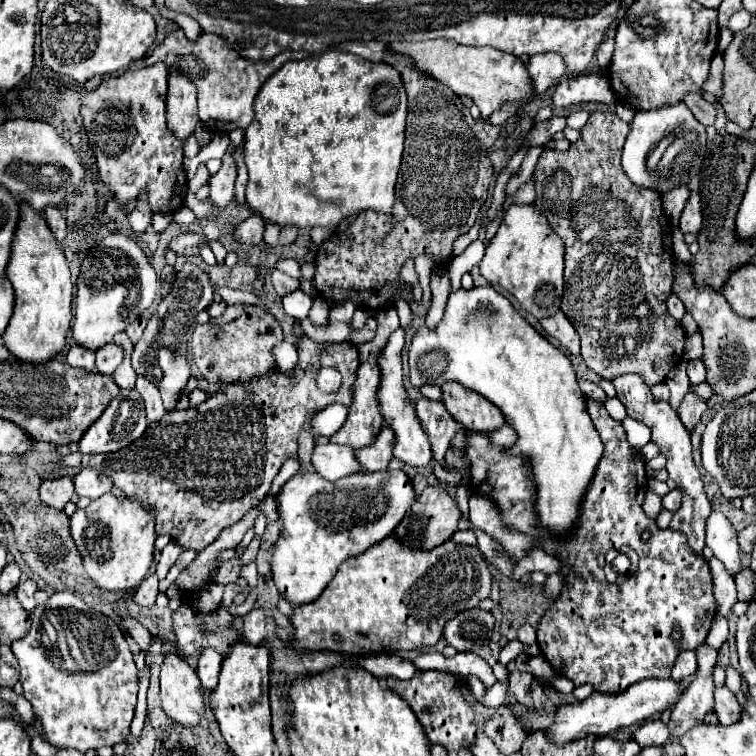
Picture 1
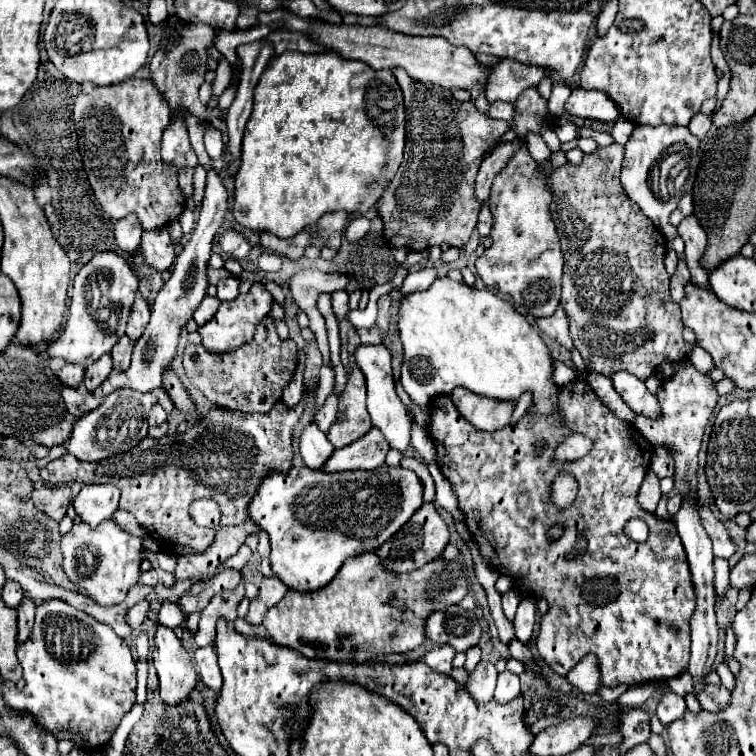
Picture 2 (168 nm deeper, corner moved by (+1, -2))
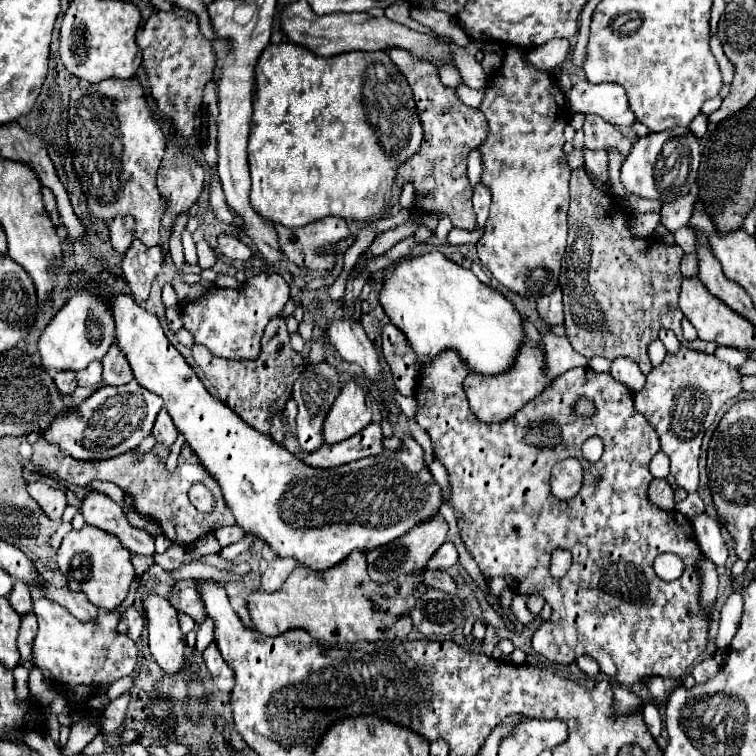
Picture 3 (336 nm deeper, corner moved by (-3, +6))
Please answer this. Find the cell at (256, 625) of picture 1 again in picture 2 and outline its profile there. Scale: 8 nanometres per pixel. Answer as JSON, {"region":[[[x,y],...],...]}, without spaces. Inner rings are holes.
{"region":[[[276,576],[264,578],[262,584],[260,584],[258,596],[254,600],[250,600],[250,610],[248,610],[246,622],[260,624],[262,618],[264,618],[264,610],[278,604],[284,598],[286,592],[288,592],[288,586],[280,578],[276,578]]]}

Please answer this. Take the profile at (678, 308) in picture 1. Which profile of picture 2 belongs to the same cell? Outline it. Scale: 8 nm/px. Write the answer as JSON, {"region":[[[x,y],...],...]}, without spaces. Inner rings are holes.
{"region":[[[684,260],[678,262],[676,272],[670,276],[670,292],[672,292],[672,300],[680,302],[684,298],[684,286],[690,282],[690,272]]]}

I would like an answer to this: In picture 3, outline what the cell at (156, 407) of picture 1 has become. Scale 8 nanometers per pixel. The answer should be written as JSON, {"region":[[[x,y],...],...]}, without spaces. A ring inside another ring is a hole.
{"region":[[[160,410],[158,412],[158,418],[156,418],[156,424],[152,428],[152,434],[158,442],[162,442],[166,448],[172,446],[172,442],[176,440],[178,432],[176,432],[176,426],[172,424],[172,418],[168,416],[166,410]]]}

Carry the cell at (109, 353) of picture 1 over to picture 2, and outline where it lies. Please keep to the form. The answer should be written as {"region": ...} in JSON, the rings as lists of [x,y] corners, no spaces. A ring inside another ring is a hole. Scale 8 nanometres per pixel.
{"region":[[[102,356],[100,360],[96,360],[96,364],[90,364],[86,368],[86,374],[84,374],[84,388],[88,392],[94,392],[104,380],[106,376],[112,372],[112,356]]]}

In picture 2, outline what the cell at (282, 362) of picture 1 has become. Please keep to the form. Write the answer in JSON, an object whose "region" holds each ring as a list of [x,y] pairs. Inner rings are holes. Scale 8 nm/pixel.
{"region":[[[298,352],[298,368],[296,368],[296,378],[292,380],[292,384],[284,390],[282,396],[282,404],[292,410],[300,400],[302,400],[302,374],[304,374],[304,352]]]}

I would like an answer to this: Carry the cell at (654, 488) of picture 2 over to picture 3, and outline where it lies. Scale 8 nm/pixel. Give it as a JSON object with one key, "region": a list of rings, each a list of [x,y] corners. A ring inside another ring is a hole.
{"region":[[[652,480],[648,488],[648,498],[662,510],[674,510],[674,490],[666,480]]]}

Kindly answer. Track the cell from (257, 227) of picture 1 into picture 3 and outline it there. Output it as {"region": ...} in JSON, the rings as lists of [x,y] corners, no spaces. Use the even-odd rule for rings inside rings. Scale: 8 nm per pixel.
{"region":[[[226,234],[218,236],[218,250],[230,260],[248,260],[252,256],[252,250],[244,242]]]}

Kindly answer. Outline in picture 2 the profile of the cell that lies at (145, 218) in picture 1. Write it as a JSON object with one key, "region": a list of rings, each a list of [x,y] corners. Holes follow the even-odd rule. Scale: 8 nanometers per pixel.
{"region":[[[124,216],[124,220],[118,220],[114,224],[114,240],[124,252],[136,252],[140,246],[142,228],[136,216]]]}

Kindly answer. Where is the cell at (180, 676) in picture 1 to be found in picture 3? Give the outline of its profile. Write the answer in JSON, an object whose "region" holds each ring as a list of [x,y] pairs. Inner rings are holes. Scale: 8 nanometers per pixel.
{"region":[[[144,594],[144,612],[148,618],[148,646],[154,660],[166,674],[184,668],[186,636],[178,624],[178,612],[166,598]]]}

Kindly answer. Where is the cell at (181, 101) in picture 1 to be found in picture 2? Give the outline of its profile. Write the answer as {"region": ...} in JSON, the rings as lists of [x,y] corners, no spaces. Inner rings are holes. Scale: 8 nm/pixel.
{"region":[[[180,112],[176,120],[170,122],[170,126],[164,130],[162,136],[162,160],[164,164],[170,164],[176,168],[176,174],[184,168],[196,168],[198,158],[190,146],[190,138],[184,126],[184,114]]]}

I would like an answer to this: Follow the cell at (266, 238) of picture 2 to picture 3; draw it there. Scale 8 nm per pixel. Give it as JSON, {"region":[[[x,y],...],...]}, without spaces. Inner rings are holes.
{"region":[[[326,216],[322,220],[310,222],[302,228],[286,228],[286,226],[274,226],[278,240],[280,240],[280,250],[284,252],[284,256],[304,268],[310,270],[330,270],[334,268],[334,244],[342,238],[346,238],[350,234],[346,220],[344,218],[336,218],[336,216]]]}

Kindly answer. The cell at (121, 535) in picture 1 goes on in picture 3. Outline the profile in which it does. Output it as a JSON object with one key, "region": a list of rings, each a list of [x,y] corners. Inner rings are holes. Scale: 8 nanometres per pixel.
{"region":[[[86,524],[82,530],[72,530],[64,536],[62,546],[58,548],[58,566],[68,578],[70,590],[84,592],[98,608],[114,610],[124,602],[130,584],[136,578],[130,556],[132,552],[128,552],[116,536],[108,536],[108,532],[100,532],[98,528]]]}

